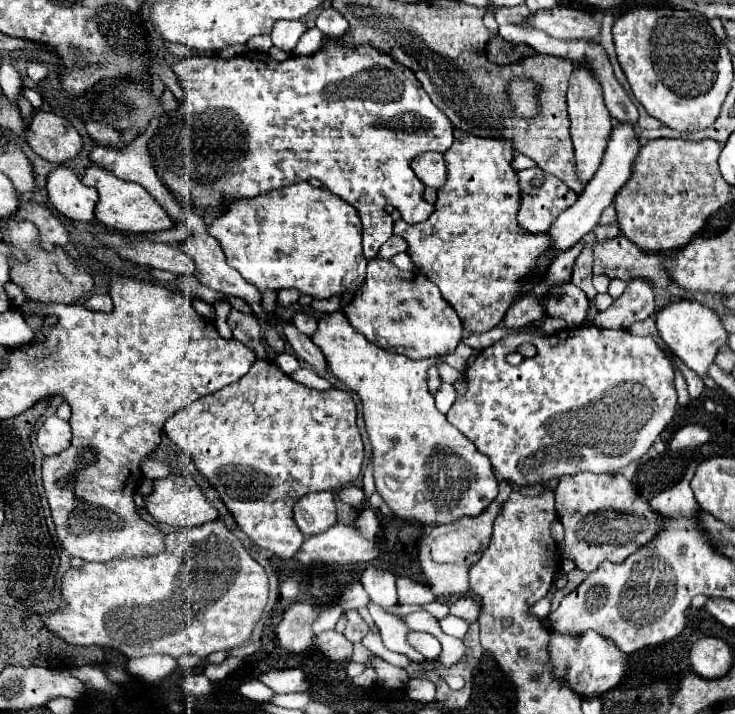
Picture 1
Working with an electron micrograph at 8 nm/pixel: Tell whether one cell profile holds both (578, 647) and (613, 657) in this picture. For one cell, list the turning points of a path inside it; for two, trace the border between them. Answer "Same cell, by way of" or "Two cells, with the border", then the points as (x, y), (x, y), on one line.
Same cell, by way of (596, 645)

